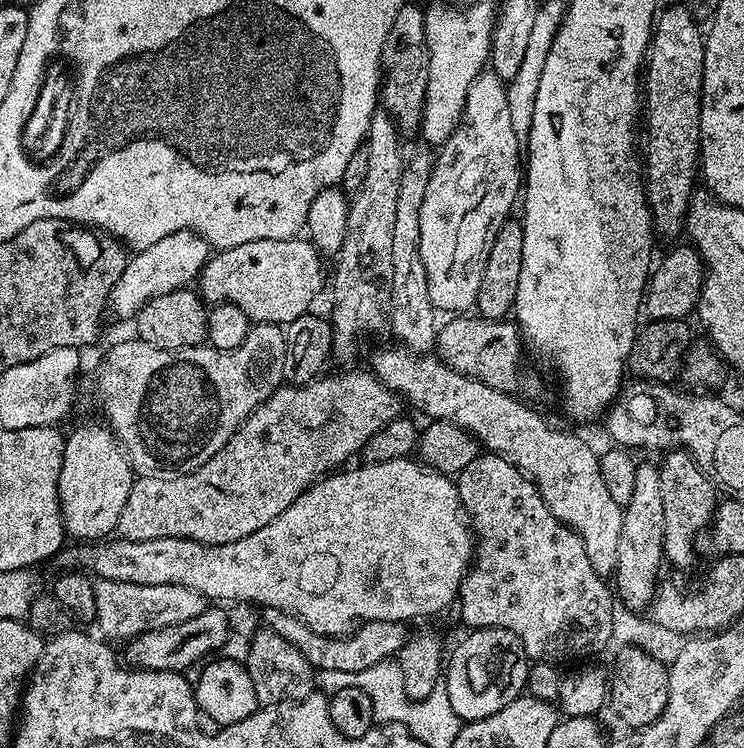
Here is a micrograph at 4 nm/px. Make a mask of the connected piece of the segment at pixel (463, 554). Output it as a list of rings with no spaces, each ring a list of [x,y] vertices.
[[[412,458],[391,460],[381,464],[361,463],[361,468],[349,467],[337,471],[316,481],[305,490],[297,500],[274,522],[266,522],[262,530],[254,530],[254,534],[246,534],[246,538],[238,538],[238,542],[225,544],[203,544],[186,538],[150,538],[149,540],[126,540],[108,538],[103,542],[72,542],[60,549],[54,557],[54,564],[60,570],[83,570],[93,577],[114,582],[130,582],[138,586],[184,586],[196,590],[208,602],[224,602],[220,600],[241,600],[244,604],[260,604],[264,608],[277,608],[283,612],[294,614],[310,630],[323,636],[347,636],[365,620],[385,620],[386,622],[413,622],[419,616],[432,616],[443,608],[457,603],[464,575],[474,559],[474,533],[463,508],[460,507],[460,495],[455,483],[449,477],[435,471]]]

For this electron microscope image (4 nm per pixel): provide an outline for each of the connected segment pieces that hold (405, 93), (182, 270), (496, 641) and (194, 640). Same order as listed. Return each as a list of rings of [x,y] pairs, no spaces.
[[[401,3],[396,9],[396,17],[390,26],[390,32],[386,34],[386,40],[382,46],[380,55],[380,67],[382,69],[382,83],[378,93],[379,103],[383,111],[392,117],[393,122],[401,135],[417,135],[420,132],[420,118],[424,114],[424,99],[426,98],[426,86],[430,82],[430,54],[426,42],[426,22],[424,21],[424,8],[416,4]]]
[[[191,230],[175,232],[154,242],[154,246],[139,249],[129,259],[126,270],[122,270],[122,278],[118,278],[114,290],[108,295],[111,315],[113,312],[116,316],[135,317],[136,313],[142,310],[142,306],[150,302],[150,298],[191,285],[204,269],[209,255],[208,241]]]
[[[478,628],[469,631],[467,635],[468,637],[453,652],[451,649],[446,660],[446,675],[442,680],[442,687],[450,694],[450,706],[454,706],[454,714],[458,714],[464,722],[498,714],[502,706],[510,706],[510,702],[525,695],[530,667],[522,642],[514,634],[501,628]]]
[[[208,606],[194,618],[187,619],[186,622],[178,622],[165,628],[138,634],[133,640],[123,645],[123,663],[133,668],[145,668],[147,672],[187,673],[189,671],[187,668],[191,664],[199,665],[205,658],[223,649],[230,625],[228,625],[227,614],[220,608],[223,607]]]

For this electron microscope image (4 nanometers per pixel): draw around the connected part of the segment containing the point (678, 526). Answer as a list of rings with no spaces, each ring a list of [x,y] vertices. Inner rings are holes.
[[[668,450],[663,456],[664,461],[658,464],[665,518],[663,559],[676,568],[688,568],[696,560],[696,535],[711,525],[716,513],[718,489],[688,452]]]

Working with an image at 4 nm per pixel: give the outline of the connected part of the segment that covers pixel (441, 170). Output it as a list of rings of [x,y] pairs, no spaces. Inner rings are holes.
[[[485,70],[480,73],[480,77],[470,86],[454,134],[450,134],[446,143],[439,145],[438,155],[432,165],[430,182],[426,186],[426,198],[422,198],[422,210],[418,214],[420,257],[422,258],[422,266],[426,266],[426,286],[430,292],[430,302],[441,313],[448,312],[444,314],[464,314],[475,305],[478,298],[478,286],[482,286],[482,273],[486,271],[486,258],[490,258],[490,246],[494,246],[494,238],[498,234],[498,230],[504,225],[505,220],[509,219],[511,212],[508,211],[515,204],[517,207],[518,197],[522,192],[522,146],[518,142],[518,138],[514,138],[514,125],[510,123],[510,106],[506,102],[507,93],[505,81],[499,80],[495,72]]]

